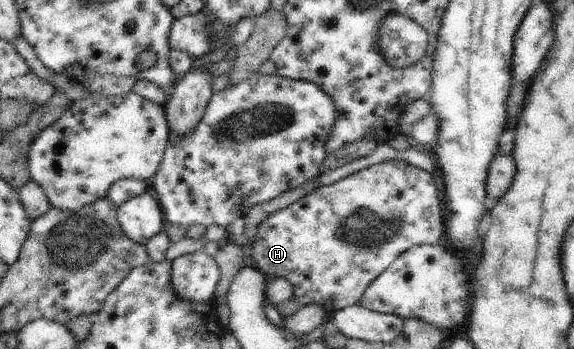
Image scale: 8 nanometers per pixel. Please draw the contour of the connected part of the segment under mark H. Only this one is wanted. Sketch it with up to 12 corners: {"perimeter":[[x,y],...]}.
{"perimeter":[[403,160],[261,221],[251,255],[327,315],[443,242],[441,182]]}

